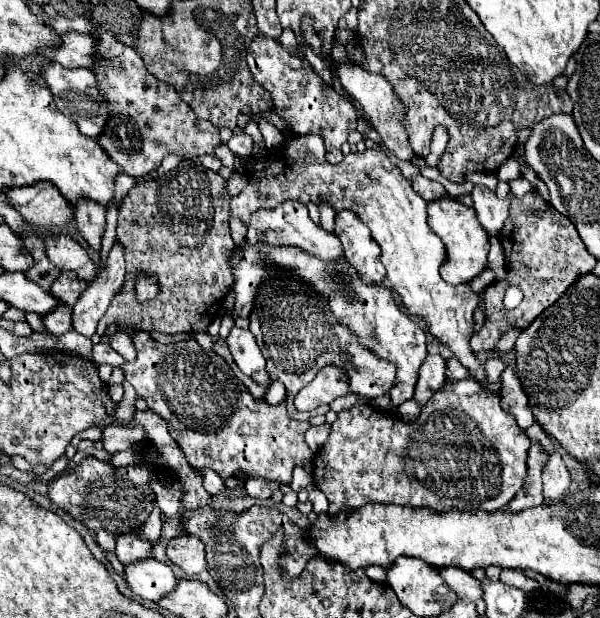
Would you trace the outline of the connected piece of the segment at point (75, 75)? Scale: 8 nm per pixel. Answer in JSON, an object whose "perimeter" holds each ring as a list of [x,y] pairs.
{"perimeter":[[[54,62],[44,66],[42,72],[44,72],[44,78],[48,82],[50,92],[54,94],[58,110],[62,114],[70,116],[78,124],[78,128],[80,128],[80,132],[84,136],[98,138],[100,132],[104,132],[104,128],[106,128],[108,106],[106,106],[106,100],[104,100],[104,96],[100,94],[98,86],[96,86],[94,72],[88,70],[88,68],[74,68],[74,70],[70,70],[70,68],[64,68],[64,66],[54,64]]]}

